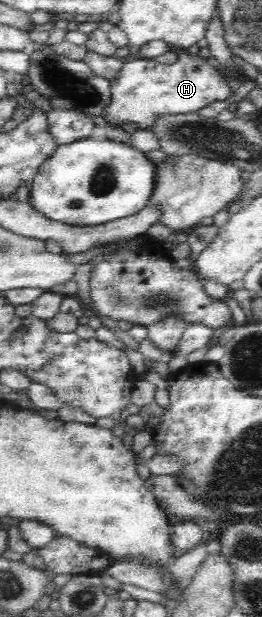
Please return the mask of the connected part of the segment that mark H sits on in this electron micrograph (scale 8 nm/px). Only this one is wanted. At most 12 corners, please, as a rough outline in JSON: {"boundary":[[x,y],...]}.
{"boundary":[[124,63],[103,118],[148,130],[163,114],[229,98],[216,66]]}

